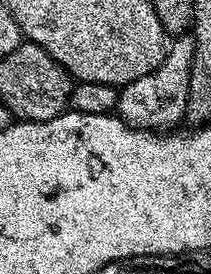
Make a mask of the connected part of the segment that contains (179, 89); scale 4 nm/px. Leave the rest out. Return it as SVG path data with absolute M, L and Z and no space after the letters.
M181 35L168 46L165 62L154 73L135 79L130 85L120 86L117 99L116 116L142 131L169 131L182 124L187 109L187 91L189 90L189 72L193 58L193 39Z

